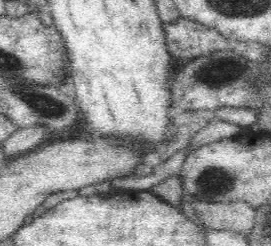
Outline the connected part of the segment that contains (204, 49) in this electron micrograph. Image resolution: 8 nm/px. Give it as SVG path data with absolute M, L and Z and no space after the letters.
M182 16L170 22L162 22L162 28L166 32L166 48L174 58L196 60L206 54L232 48L232 40L222 38L216 30Z

